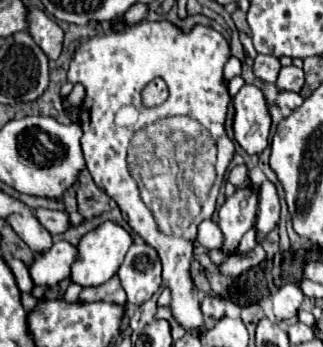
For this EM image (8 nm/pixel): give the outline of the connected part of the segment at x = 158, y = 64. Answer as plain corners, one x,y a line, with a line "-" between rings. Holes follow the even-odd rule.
156,21
156,23
138,23
130,29
114,31
110,35
90,37
86,43
78,47
68,71
70,83
82,83
86,87
86,99
82,103
82,117
86,119
80,119
84,129
82,151
84,151
86,167
90,175
94,177
96,185
104,189
118,203
132,231
136,231
148,245
152,245
158,251
162,267
164,267
164,281
168,283
168,289
172,293
172,299
170,299
172,317
188,331
202,331
206,325
204,315
200,311
200,301
204,299
204,293
198,291
190,279
192,243
196,239
196,225
212,217
216,209
218,187
222,183
228,163
234,157
234,143
228,139
224,129
226,113
230,105
230,93
228,93
228,87
224,85
222,67
228,61
228,57
230,57
230,47
226,39
222,37
222,33
204,25
196,25
190,33
182,33
168,21
-
156,77
166,81
170,97
158,107
144,107
140,93
-
124,105
136,107
140,115
134,127
116,129
114,115
-
174,115
188,115
200,121
210,131
218,147
218,161
216,161
218,181
214,189
210,191
208,199
204,201
200,217
192,221
192,225
185,230
184,236
166,235
158,229
158,223
152,211
142,201
138,185
132,179
126,165
126,153
128,153
132,135
158,119
166,119

